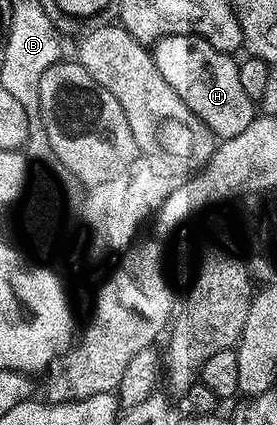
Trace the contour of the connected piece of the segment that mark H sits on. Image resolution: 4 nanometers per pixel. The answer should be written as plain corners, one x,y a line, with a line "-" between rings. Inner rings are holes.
175,34
159,39
152,50
152,59
166,84
178,92
182,104
210,128
217,139
246,132
254,117
254,100
246,96
238,76
238,62
231,54
218,52
199,34

